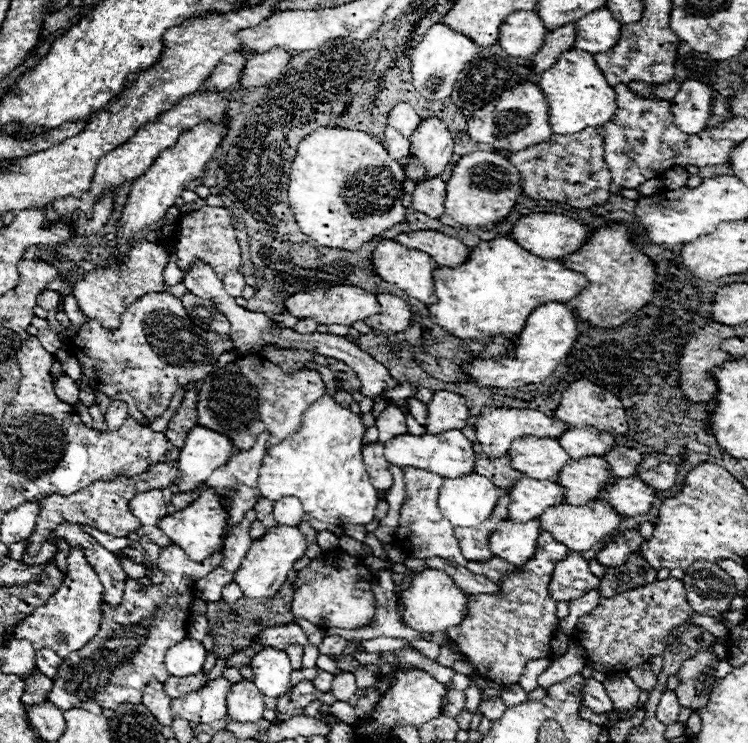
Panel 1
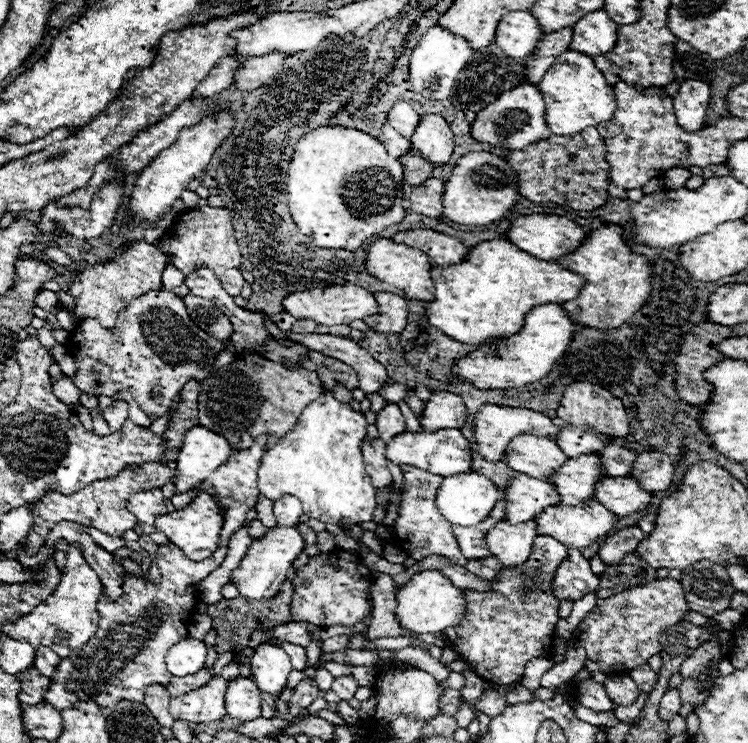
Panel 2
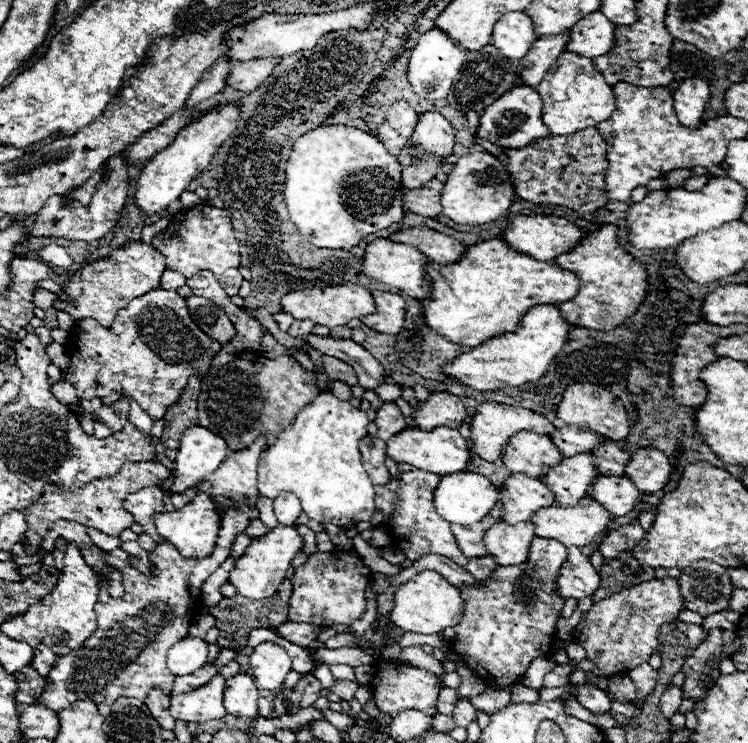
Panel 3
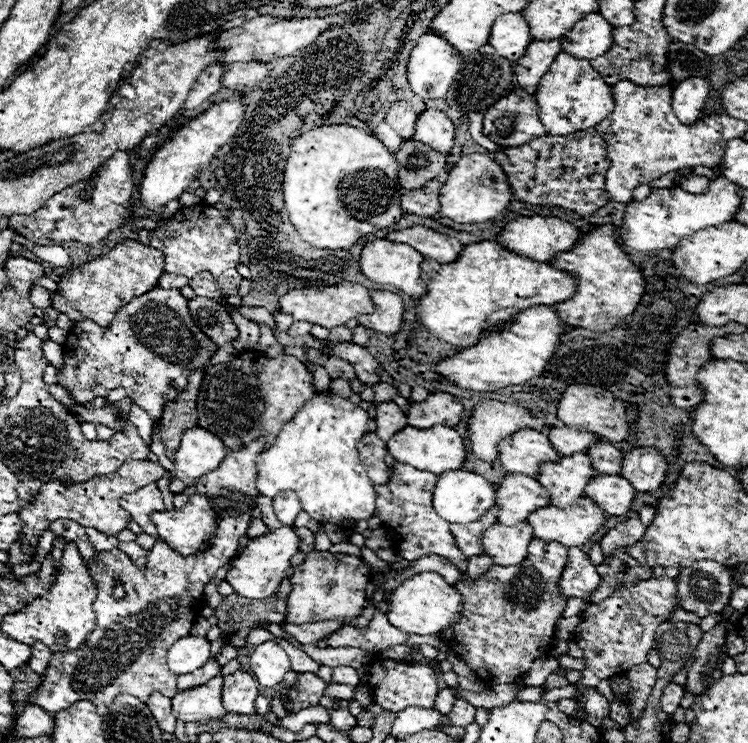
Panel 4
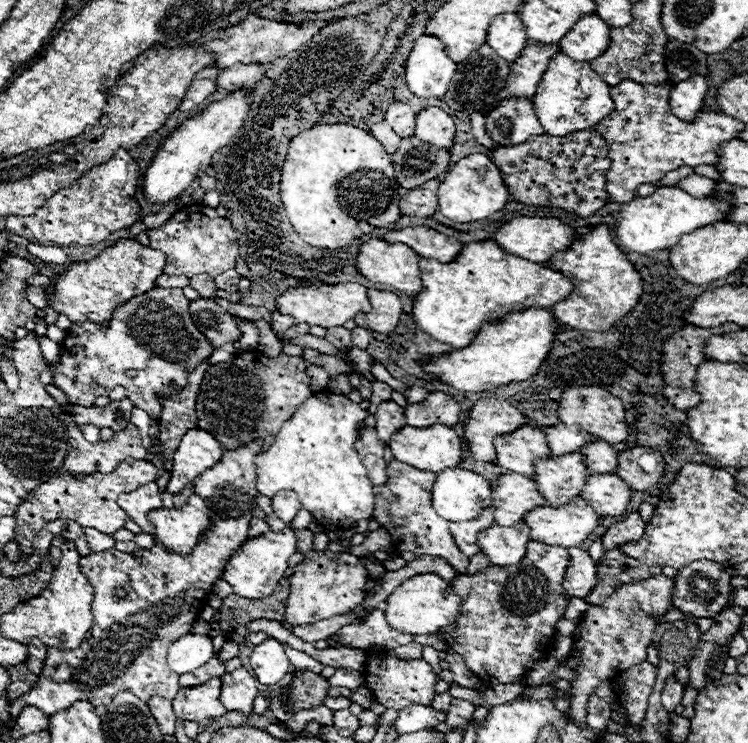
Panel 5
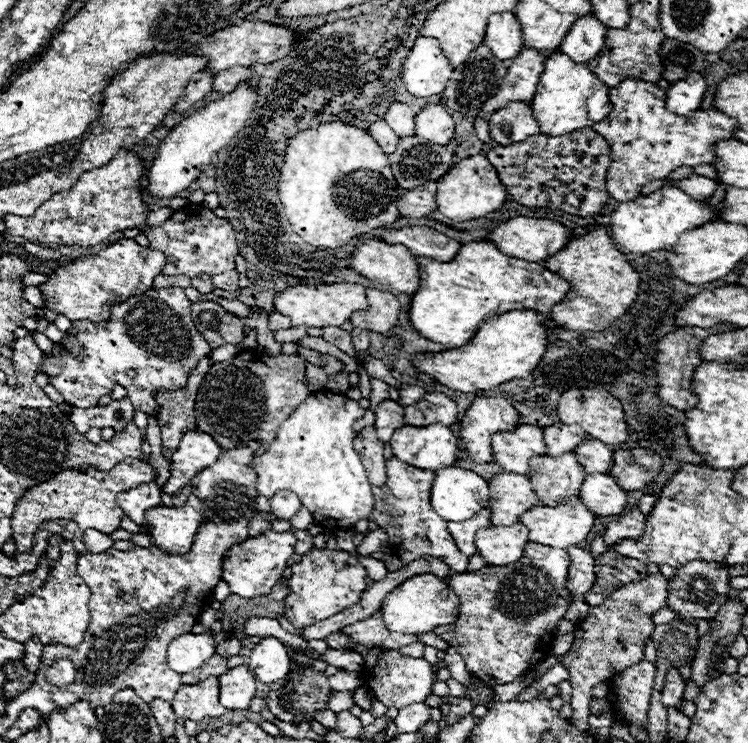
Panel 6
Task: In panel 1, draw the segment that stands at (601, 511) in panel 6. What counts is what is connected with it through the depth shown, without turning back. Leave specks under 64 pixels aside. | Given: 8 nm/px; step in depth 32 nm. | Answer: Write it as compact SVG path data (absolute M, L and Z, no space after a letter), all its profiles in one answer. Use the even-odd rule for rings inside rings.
M616 478L614 486L606 490L606 496L602 496L602 500L610 502L622 516L636 516L648 514L652 510L656 492L658 490L646 486L640 478Z

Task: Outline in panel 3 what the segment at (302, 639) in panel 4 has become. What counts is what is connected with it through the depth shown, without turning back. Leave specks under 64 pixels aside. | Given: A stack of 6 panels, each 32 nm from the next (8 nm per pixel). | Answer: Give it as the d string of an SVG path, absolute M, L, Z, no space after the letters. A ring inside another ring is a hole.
M286 622L282 626L278 626L278 636L292 642L292 644L298 644L298 646L308 646L310 642L316 640L316 636L322 632L324 628L322 626L310 626L310 624L296 624L296 622Z

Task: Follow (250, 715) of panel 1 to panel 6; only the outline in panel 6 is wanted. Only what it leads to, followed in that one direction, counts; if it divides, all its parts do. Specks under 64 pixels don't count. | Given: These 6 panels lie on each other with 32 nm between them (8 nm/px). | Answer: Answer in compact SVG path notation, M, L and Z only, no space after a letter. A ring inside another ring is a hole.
M246 666L228 670L220 680L220 700L228 710L248 710L256 696L256 678Z

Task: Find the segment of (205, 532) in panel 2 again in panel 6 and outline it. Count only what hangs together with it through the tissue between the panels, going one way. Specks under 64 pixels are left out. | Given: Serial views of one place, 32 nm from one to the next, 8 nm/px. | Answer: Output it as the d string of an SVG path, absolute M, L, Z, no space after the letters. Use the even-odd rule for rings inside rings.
M192 494L182 508L152 508L146 518L152 526L148 534L154 546L160 546L168 554L186 554L204 522L204 504Z

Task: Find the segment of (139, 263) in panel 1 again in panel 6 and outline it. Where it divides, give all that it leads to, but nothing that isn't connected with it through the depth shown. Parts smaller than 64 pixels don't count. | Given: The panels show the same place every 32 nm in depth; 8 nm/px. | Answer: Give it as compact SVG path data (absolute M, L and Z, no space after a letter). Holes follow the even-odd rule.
M122 238L122 242L116 242L106 250L98 252L98 256L88 256L62 264L62 268L50 274L48 282L38 288L44 294L46 308L64 314L68 320L104 322L110 318L110 308L114 304L122 304L130 296L150 290L154 278L162 274L164 264L166 264L166 256L162 252L152 250L148 246L140 246L134 240Z

